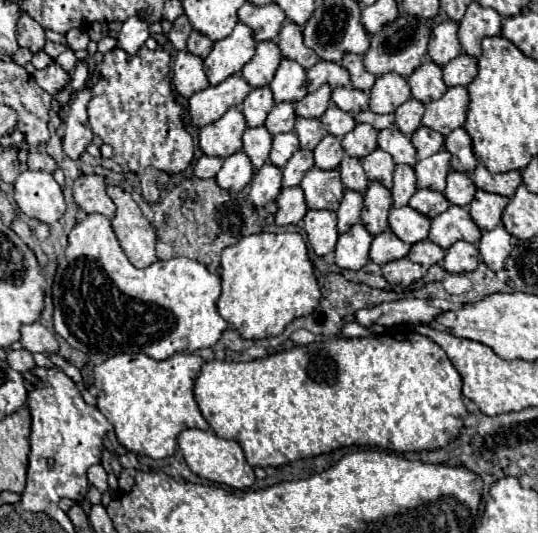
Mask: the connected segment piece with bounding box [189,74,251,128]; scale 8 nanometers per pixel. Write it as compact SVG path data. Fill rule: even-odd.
M233 74L225 82L213 88L205 88L189 98L189 118L193 126L207 126L215 120L219 120L229 108L239 106L247 94L249 94L249 84L239 76Z

